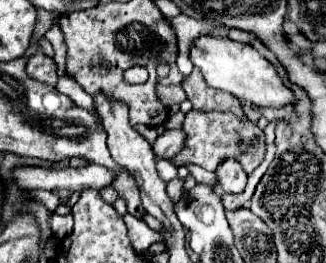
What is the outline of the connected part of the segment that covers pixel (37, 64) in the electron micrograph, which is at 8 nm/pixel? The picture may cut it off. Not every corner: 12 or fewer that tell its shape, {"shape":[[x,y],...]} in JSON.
{"shape":[[45,53],[27,61],[27,75],[39,83],[57,85],[55,61]]}

